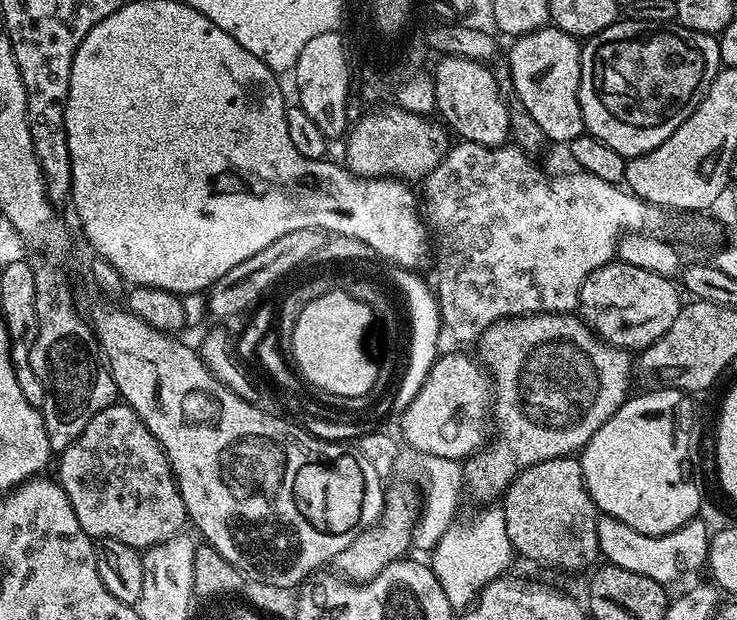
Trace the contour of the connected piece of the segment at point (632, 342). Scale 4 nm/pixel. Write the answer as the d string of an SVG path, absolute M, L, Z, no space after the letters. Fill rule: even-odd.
M613 262L588 275L580 291L578 312L584 323L607 344L625 350L643 350L663 338L673 325L682 307L680 294L681 289L660 273Z

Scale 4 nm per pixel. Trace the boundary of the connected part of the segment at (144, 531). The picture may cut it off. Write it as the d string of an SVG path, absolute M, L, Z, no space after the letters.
M113 402L106 410L94 414L94 418L90 418L86 430L82 430L82 434L78 434L78 438L65 452L59 453L58 460L60 460L60 476L58 475L58 483L66 490L70 502L74 506L74 514L82 526L82 530L86 530L88 536L100 542L117 540L118 542L126 542L126 546L130 546L131 548L147 550L156 547L158 544L165 544L167 540L172 539L174 536L181 535L183 528L180 527L186 524L186 513L184 511L184 503L180 497L180 492L176 489L176 479L172 477L172 467L168 465L168 455L164 453L163 446L157 442L154 438L154 434L150 434L150 430L142 422L142 418L138 418L138 414L130 405L123 402Z

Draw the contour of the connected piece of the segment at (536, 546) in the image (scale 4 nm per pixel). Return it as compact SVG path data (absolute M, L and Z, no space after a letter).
M575 455L550 458L546 462L531 464L521 470L503 493L502 509L505 514L506 534L509 535L513 549L530 560L576 570L588 565L600 553L597 534L600 512L585 485L580 461Z

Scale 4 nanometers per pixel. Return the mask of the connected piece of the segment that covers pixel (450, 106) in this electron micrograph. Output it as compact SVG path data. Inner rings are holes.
M451 54L440 58L434 71L436 81L436 98L440 107L440 112L448 118L446 124L453 133L457 132L461 141L469 140L475 144L491 144L500 146L505 143L508 131L512 128L512 116L508 113L508 104L504 101L504 96L500 93L500 84L496 81L494 73L488 69L487 63L471 60L465 56L454 56Z

